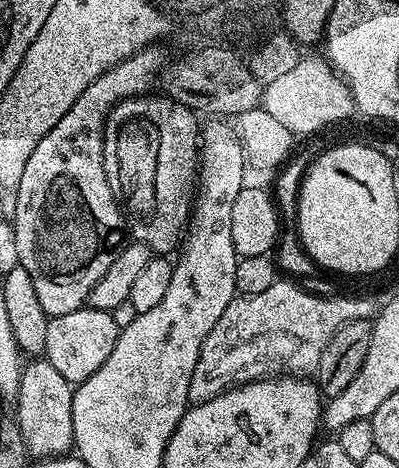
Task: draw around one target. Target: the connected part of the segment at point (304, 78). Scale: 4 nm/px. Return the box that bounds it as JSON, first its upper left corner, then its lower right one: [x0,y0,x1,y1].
[260,56,356,137]

